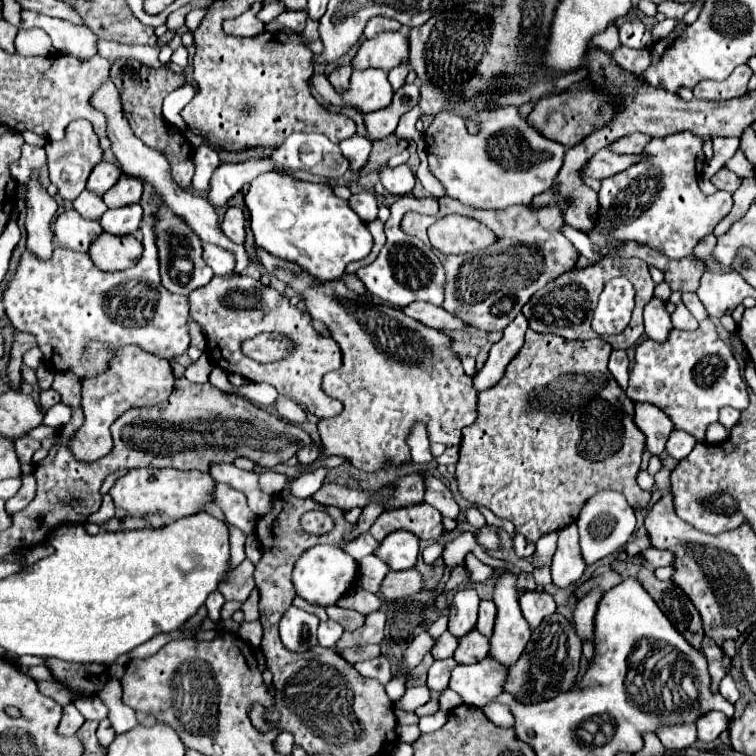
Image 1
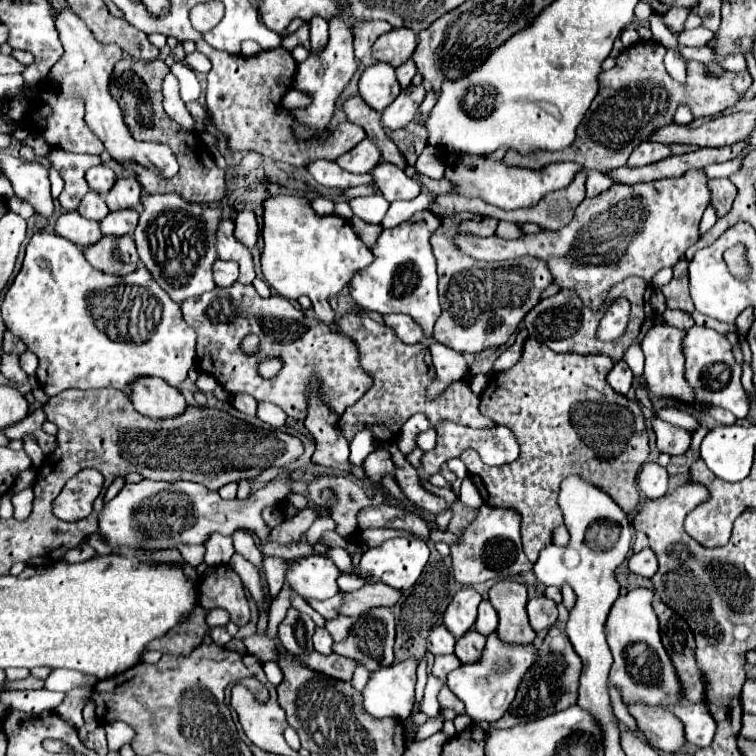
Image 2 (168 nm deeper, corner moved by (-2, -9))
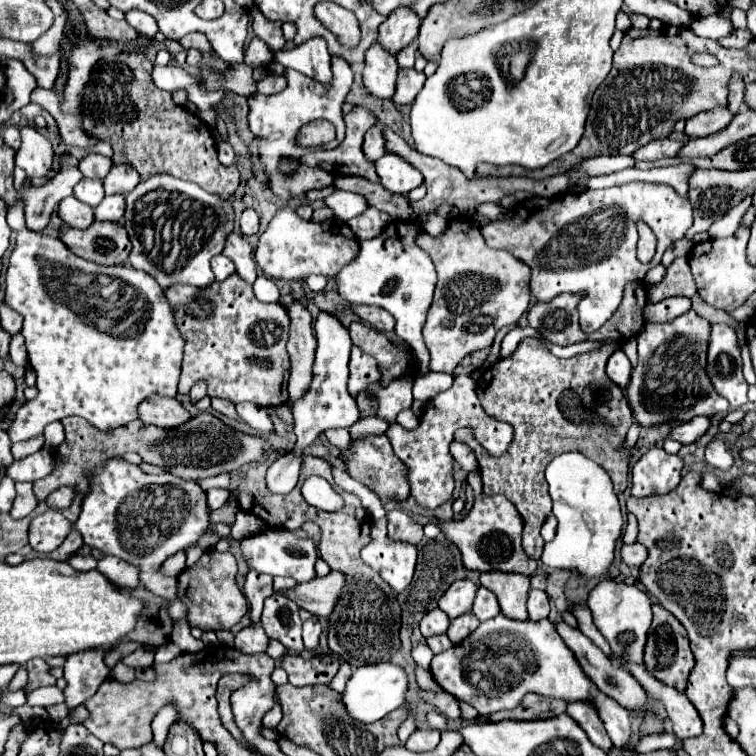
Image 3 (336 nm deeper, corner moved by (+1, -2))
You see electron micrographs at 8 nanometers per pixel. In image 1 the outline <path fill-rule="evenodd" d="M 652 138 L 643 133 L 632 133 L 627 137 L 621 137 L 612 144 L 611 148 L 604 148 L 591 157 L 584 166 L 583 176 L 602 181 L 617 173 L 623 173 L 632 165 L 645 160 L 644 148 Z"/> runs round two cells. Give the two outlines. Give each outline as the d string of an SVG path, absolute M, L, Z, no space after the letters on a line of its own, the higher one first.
M632 133L615 141L611 146L611 151L618 154L643 154L644 148L652 141L652 138L643 133Z
M604 148L592 156L584 166L583 176L602 181L617 173L623 173L624 170L637 165L645 158L645 154L618 154L611 151L611 148Z

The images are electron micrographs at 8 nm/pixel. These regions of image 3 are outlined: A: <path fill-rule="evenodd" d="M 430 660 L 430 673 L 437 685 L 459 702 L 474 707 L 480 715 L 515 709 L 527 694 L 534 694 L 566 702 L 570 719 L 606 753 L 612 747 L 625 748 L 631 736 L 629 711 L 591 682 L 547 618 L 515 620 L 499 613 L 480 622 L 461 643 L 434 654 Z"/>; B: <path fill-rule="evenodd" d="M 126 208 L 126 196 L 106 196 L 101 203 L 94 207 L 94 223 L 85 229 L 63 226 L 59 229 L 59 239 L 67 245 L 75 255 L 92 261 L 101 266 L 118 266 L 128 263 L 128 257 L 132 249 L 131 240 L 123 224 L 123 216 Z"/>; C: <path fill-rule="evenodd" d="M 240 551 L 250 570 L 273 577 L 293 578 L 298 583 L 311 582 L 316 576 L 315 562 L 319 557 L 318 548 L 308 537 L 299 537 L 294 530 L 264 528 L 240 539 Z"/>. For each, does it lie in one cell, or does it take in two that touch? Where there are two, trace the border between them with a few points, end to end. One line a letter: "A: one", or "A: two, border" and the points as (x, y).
A: two, border (567, 703), (588, 702), (595, 709), (603, 730), (614, 746)
B: two, border (95, 221), (111, 220), (122, 223)
C: one

